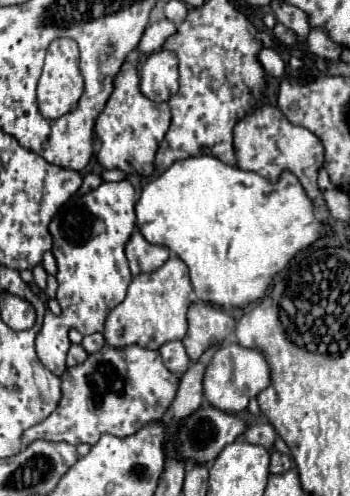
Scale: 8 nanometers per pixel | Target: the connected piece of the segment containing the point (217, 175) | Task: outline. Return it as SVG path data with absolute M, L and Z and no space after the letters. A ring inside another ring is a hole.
M213 155L175 161L165 173L143 187L135 211L137 227L143 237L149 243L171 249L187 263L197 299L223 309L245 307L265 297L273 277L283 271L299 251L313 245L319 237L333 233L329 225L315 217L313 201L307 197L299 179L291 171L283 171L273 183L257 173L225 165Z

